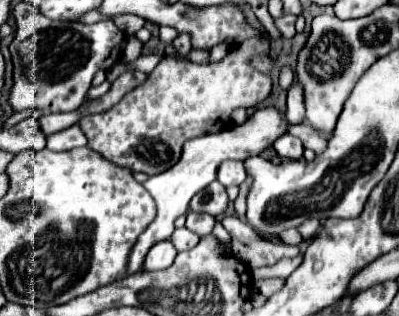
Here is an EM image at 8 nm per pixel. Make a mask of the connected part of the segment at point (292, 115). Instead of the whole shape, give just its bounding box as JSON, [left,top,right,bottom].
[285,84,305,124]

